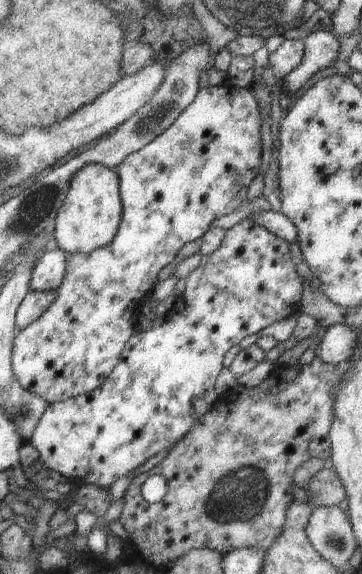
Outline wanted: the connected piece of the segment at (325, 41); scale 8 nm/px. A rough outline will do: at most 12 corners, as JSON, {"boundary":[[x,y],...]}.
{"boundary":[[317,30],[302,40],[299,66],[281,78],[294,98],[313,74],[335,64],[338,39]]}

